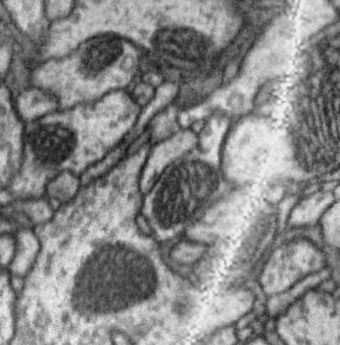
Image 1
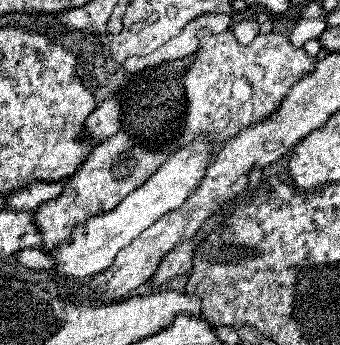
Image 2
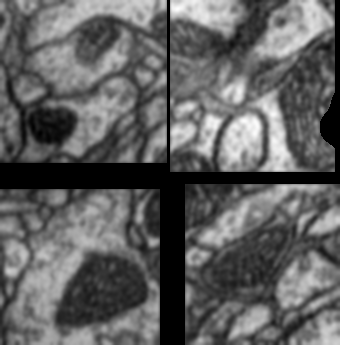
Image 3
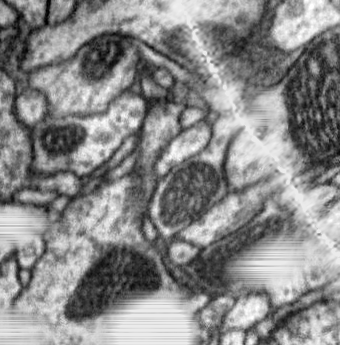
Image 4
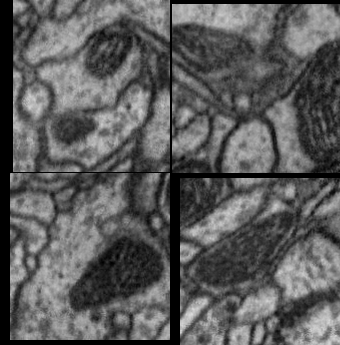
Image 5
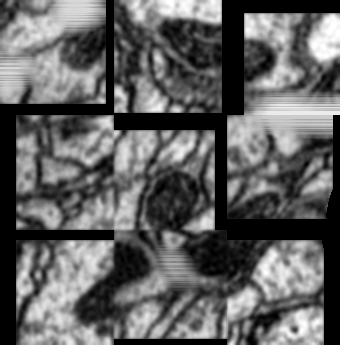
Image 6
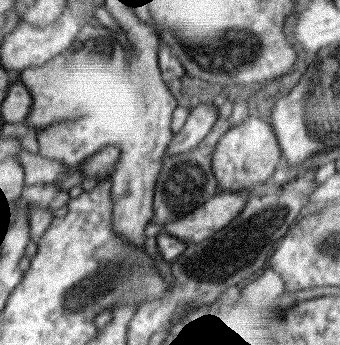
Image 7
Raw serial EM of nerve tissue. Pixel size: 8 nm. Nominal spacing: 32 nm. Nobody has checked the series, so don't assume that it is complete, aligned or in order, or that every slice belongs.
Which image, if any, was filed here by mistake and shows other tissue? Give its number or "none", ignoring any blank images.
2

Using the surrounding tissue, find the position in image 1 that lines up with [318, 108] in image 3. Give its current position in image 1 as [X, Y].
[325, 102]

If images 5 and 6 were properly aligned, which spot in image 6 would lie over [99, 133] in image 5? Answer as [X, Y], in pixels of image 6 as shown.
[101, 134]

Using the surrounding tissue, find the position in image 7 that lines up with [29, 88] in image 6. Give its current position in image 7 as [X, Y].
[37, 99]

